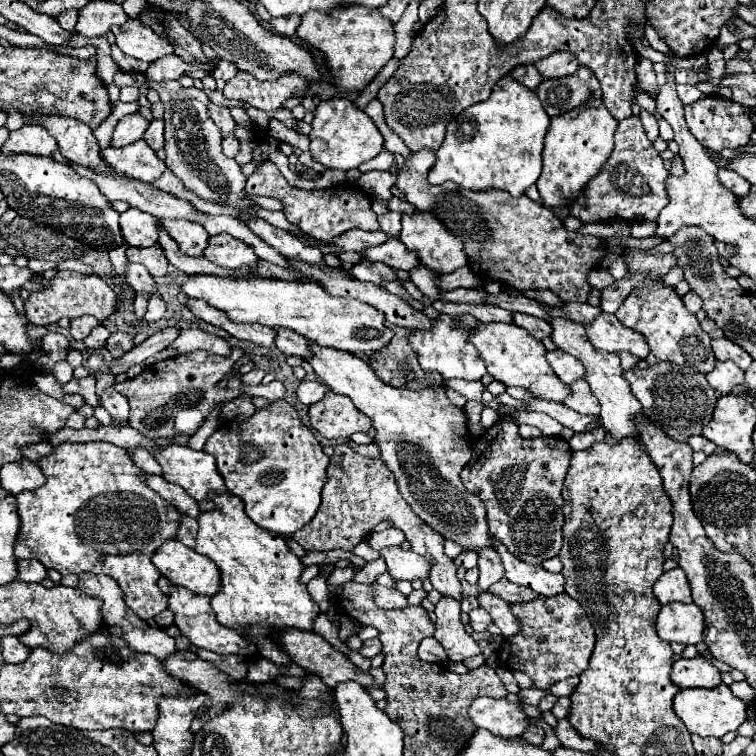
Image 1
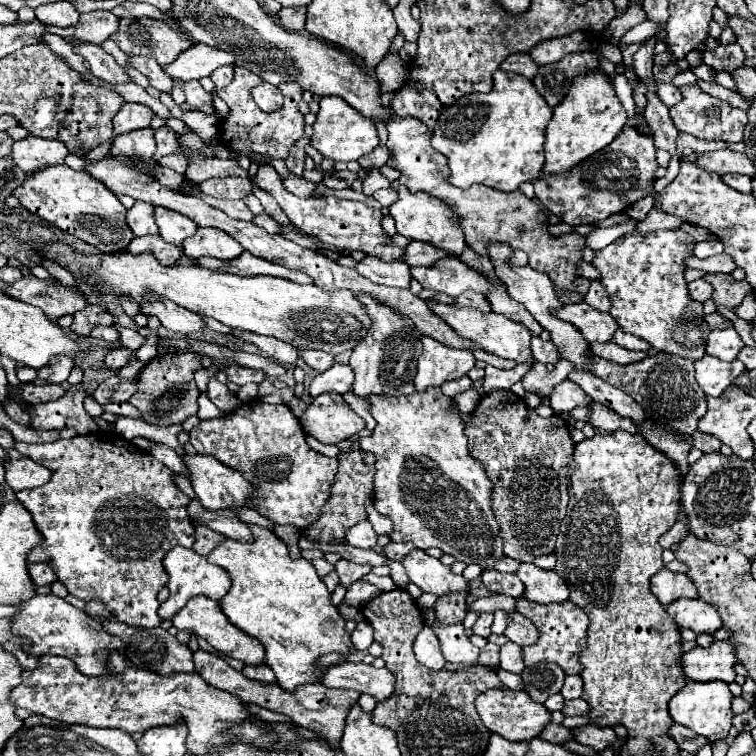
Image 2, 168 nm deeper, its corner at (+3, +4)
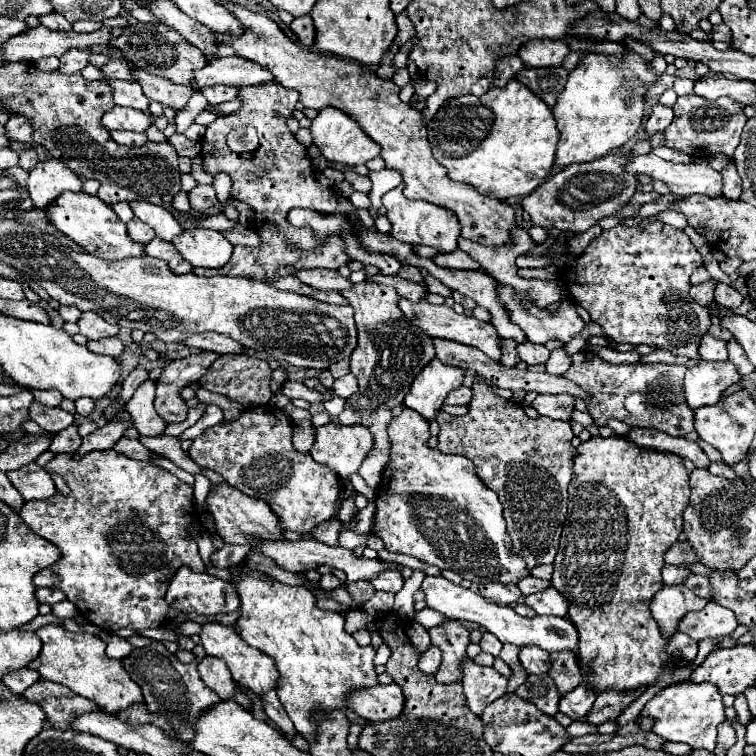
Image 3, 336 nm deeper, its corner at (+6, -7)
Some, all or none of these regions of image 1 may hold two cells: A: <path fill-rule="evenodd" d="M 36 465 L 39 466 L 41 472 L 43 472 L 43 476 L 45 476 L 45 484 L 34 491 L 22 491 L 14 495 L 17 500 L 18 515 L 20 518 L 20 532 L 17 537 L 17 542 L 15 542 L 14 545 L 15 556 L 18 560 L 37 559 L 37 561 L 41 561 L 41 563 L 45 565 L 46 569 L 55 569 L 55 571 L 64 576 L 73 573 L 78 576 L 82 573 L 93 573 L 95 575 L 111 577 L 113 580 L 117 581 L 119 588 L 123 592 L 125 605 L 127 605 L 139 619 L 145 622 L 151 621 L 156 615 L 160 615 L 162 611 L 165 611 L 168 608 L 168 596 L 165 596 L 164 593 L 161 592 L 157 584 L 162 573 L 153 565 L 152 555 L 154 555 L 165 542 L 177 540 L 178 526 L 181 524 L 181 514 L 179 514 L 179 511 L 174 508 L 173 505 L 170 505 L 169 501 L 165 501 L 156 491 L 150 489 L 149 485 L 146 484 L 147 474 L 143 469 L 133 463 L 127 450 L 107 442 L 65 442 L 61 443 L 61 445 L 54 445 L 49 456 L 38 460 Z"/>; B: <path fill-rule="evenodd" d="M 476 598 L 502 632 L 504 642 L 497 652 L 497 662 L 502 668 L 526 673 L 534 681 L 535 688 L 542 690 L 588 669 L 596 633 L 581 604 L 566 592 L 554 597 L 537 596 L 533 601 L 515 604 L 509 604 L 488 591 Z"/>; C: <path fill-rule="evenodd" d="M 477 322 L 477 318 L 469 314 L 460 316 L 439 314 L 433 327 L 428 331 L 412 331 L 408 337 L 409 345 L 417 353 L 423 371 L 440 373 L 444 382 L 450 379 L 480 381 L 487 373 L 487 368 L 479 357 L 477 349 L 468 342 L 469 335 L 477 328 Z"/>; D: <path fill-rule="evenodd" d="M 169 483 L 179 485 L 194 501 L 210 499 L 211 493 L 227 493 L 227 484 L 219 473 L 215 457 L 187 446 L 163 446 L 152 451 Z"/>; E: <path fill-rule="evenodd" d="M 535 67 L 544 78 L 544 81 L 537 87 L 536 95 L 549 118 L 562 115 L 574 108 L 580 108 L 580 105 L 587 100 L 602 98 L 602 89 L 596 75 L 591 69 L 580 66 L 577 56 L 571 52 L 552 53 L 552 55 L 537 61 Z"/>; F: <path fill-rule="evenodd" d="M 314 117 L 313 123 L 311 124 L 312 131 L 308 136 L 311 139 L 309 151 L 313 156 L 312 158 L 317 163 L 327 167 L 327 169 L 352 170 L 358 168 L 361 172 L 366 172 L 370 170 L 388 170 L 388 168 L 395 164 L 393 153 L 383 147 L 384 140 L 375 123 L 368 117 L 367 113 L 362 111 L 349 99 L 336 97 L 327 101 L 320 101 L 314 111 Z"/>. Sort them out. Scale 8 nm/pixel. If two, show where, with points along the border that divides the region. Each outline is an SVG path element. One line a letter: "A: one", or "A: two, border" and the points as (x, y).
A: one
B: two, border (511, 604), (511, 612), (520, 622), (521, 630), (512, 636), (504, 638)
C: one
D: one
E: two, border (579, 65), (571, 74), (558, 78), (544, 79)
F: two, border (383, 147), (376, 155), (357, 167)

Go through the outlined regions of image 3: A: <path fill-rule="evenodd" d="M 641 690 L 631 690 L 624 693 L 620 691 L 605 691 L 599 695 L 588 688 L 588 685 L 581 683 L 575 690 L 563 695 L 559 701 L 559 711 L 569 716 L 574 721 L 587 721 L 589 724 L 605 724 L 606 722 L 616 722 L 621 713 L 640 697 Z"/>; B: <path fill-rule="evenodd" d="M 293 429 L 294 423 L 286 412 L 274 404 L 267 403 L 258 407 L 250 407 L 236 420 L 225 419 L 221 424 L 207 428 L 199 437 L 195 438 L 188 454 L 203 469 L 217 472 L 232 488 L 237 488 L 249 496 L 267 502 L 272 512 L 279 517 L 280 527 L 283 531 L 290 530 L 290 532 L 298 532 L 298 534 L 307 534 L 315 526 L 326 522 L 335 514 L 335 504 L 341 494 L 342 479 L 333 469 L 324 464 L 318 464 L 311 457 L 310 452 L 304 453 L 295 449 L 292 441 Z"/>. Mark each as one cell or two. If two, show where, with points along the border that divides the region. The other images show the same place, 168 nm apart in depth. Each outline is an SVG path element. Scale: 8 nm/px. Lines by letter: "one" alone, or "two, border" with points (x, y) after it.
A: two, border (597, 695), (586, 715), (586, 720)
B: one

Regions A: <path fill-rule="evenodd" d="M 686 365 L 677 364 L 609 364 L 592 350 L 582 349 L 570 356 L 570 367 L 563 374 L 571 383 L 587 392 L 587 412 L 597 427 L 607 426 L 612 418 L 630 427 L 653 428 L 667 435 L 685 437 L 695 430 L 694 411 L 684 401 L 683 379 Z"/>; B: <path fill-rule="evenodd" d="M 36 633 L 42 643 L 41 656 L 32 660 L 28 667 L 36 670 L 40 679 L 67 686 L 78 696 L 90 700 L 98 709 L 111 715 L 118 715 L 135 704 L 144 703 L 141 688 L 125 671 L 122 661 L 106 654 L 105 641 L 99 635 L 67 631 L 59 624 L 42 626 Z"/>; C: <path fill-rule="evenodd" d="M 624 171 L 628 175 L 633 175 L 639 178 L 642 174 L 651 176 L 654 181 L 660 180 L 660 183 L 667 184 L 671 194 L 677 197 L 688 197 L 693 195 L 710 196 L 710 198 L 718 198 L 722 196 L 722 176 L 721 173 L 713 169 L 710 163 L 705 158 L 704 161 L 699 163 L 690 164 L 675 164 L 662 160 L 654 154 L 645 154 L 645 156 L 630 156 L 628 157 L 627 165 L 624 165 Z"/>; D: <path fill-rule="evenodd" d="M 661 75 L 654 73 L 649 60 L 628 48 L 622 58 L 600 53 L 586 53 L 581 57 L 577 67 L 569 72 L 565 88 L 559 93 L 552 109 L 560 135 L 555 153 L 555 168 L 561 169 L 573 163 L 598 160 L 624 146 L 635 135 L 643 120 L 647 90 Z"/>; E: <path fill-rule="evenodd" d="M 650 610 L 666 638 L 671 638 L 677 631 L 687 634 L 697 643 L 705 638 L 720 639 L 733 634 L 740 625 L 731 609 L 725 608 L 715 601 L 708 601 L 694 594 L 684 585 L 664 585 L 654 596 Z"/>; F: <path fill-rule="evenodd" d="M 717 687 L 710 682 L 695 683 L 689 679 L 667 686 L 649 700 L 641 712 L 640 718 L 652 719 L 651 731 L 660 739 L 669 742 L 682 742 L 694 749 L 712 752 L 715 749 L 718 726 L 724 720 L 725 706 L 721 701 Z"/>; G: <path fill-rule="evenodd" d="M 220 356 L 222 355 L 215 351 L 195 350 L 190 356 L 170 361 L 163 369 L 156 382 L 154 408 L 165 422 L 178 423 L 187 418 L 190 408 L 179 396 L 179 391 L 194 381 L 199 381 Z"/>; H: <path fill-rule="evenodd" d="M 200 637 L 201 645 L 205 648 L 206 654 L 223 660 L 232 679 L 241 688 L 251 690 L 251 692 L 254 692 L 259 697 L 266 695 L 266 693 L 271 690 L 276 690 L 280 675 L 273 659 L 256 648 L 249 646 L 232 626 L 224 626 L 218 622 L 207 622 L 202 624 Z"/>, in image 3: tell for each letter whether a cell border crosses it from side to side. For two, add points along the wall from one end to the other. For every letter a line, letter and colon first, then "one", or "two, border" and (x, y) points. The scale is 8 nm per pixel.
A: one
B: one
C: one
D: one
E: two, border (708, 601), (700, 610), (689, 611), (679, 621), (678, 630)
F: one
G: one
H: one

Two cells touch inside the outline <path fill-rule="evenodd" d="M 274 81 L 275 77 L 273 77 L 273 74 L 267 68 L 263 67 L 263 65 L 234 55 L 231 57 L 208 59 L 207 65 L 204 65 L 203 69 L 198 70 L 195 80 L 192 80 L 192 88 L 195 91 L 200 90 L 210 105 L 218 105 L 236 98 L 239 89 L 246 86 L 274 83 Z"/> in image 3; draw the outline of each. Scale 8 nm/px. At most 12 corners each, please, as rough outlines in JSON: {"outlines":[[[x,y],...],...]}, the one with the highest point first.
{"outlines":[[[234,55],[208,59],[192,88],[242,89],[274,81],[263,65]],[[216,85],[200,89],[210,105],[233,100],[238,88]]]}

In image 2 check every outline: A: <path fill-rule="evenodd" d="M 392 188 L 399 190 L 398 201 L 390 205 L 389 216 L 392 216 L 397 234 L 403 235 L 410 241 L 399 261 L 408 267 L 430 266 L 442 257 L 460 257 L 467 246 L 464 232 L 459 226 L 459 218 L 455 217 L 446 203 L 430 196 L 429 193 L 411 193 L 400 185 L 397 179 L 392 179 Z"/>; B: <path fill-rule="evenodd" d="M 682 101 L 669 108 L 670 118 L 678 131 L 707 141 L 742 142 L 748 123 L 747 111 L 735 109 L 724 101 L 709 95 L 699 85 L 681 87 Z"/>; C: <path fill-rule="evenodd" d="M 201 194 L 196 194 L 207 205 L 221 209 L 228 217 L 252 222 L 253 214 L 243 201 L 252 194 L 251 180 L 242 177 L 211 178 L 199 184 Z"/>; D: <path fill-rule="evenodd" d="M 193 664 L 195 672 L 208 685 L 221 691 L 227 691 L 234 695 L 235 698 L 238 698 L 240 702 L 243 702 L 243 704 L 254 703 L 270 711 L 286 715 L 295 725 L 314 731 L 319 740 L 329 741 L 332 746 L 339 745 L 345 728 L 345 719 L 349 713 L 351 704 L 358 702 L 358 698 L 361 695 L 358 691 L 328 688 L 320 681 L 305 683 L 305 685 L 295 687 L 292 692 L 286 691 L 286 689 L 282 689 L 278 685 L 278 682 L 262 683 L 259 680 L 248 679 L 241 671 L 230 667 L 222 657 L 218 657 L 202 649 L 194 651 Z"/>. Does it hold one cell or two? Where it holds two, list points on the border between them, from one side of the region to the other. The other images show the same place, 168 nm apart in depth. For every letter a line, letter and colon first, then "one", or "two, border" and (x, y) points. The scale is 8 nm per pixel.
A: two, border (410, 242), (412, 240), (423, 240), (447, 255)
B: one
C: two, border (201, 194), (204, 193), (218, 199), (242, 200)
D: one

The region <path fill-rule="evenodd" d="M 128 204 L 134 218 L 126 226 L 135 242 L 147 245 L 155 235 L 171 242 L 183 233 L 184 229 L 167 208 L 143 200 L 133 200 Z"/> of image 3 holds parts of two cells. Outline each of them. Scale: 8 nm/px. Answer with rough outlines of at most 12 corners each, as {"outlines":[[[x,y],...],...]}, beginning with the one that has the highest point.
{"outlines":[[[143,200],[128,204],[134,217],[171,242],[184,229],[167,208]],[[137,217],[126,226],[132,240],[144,245],[156,235]]]}

